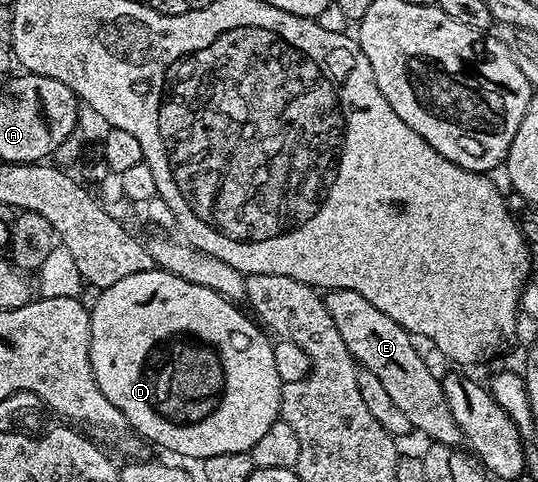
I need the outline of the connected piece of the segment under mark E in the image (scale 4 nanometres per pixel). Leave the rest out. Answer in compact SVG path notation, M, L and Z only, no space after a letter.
M353 289L327 291L325 302L329 317L333 317L333 325L337 325L337 333L341 333L341 341L345 341L351 358L359 367L369 369L369 373L381 380L382 387L389 392L397 409L401 409L401 413L409 417L412 428L428 435L431 443L462 448L465 440L461 425L453 421L453 413L449 409L449 401L445 401L440 376L435 376L427 368L422 353L415 348L416 340L411 332L397 325L393 317L381 313L377 305L369 305L369 301L365 301L361 293L353 293Z

